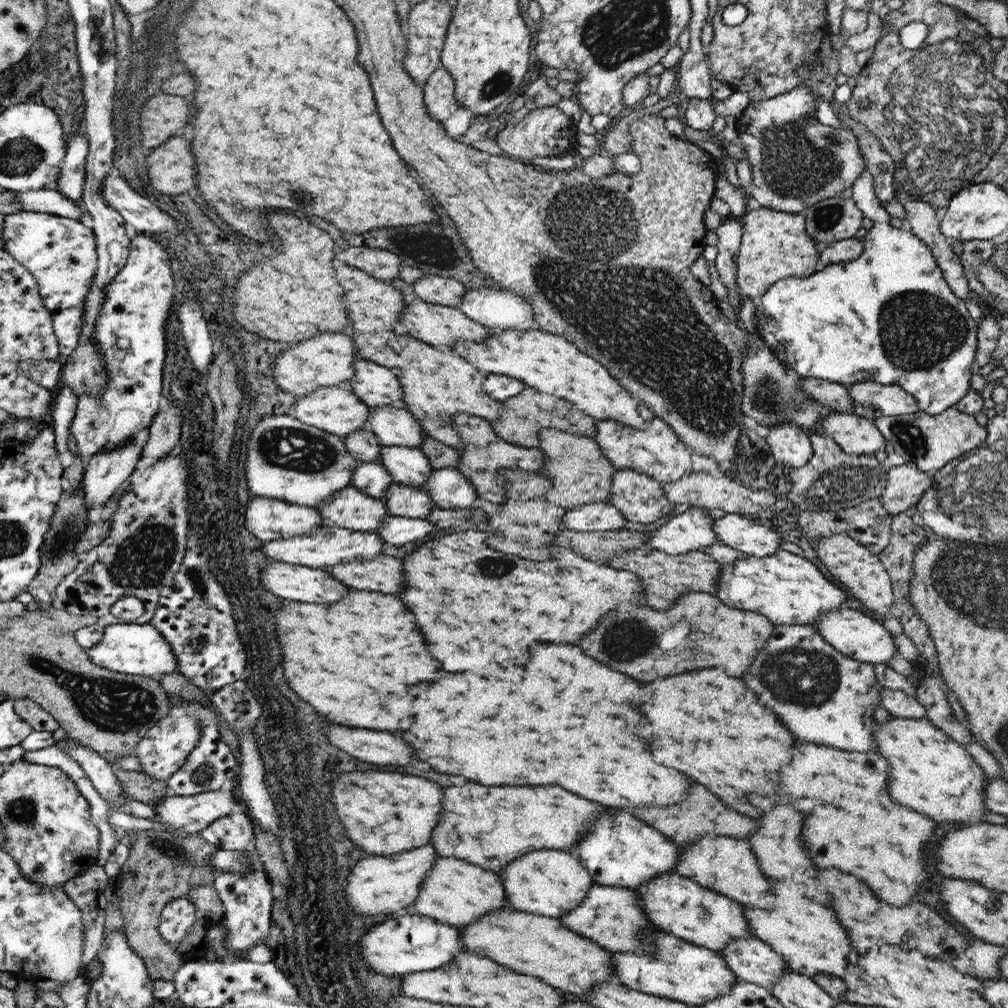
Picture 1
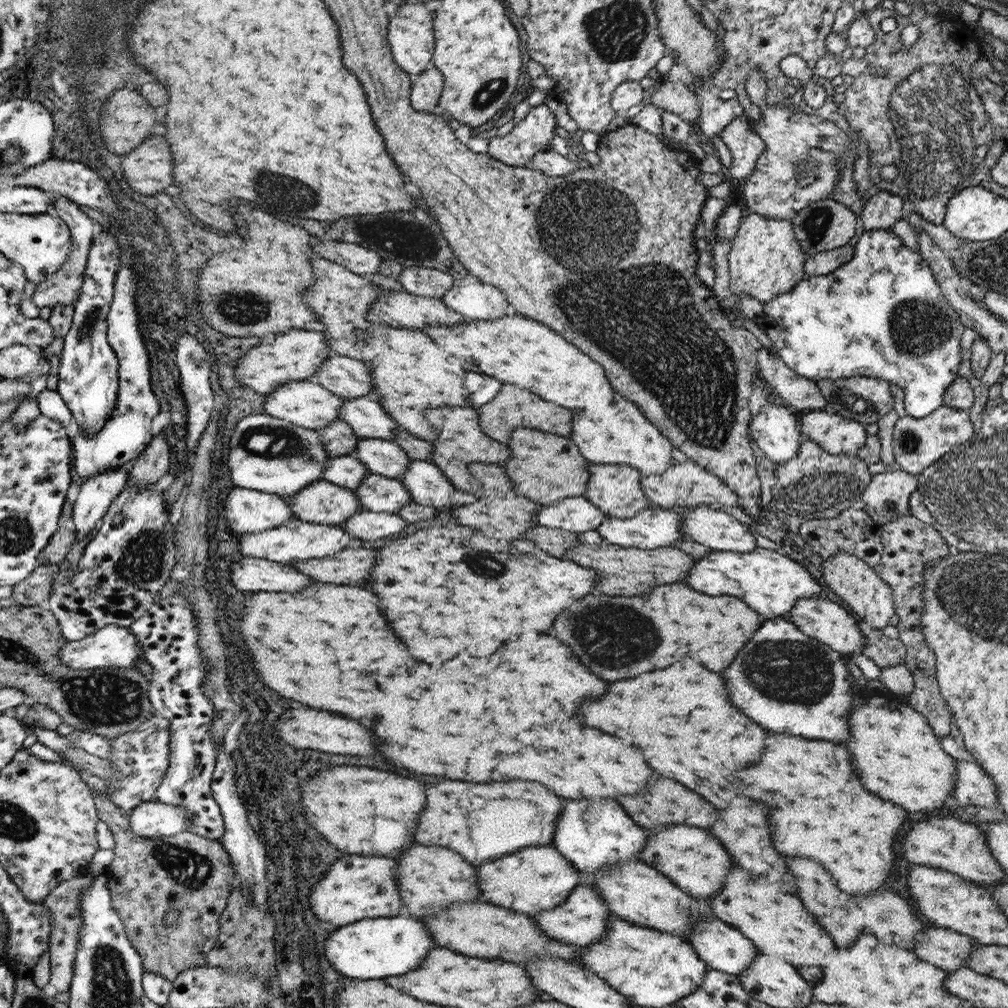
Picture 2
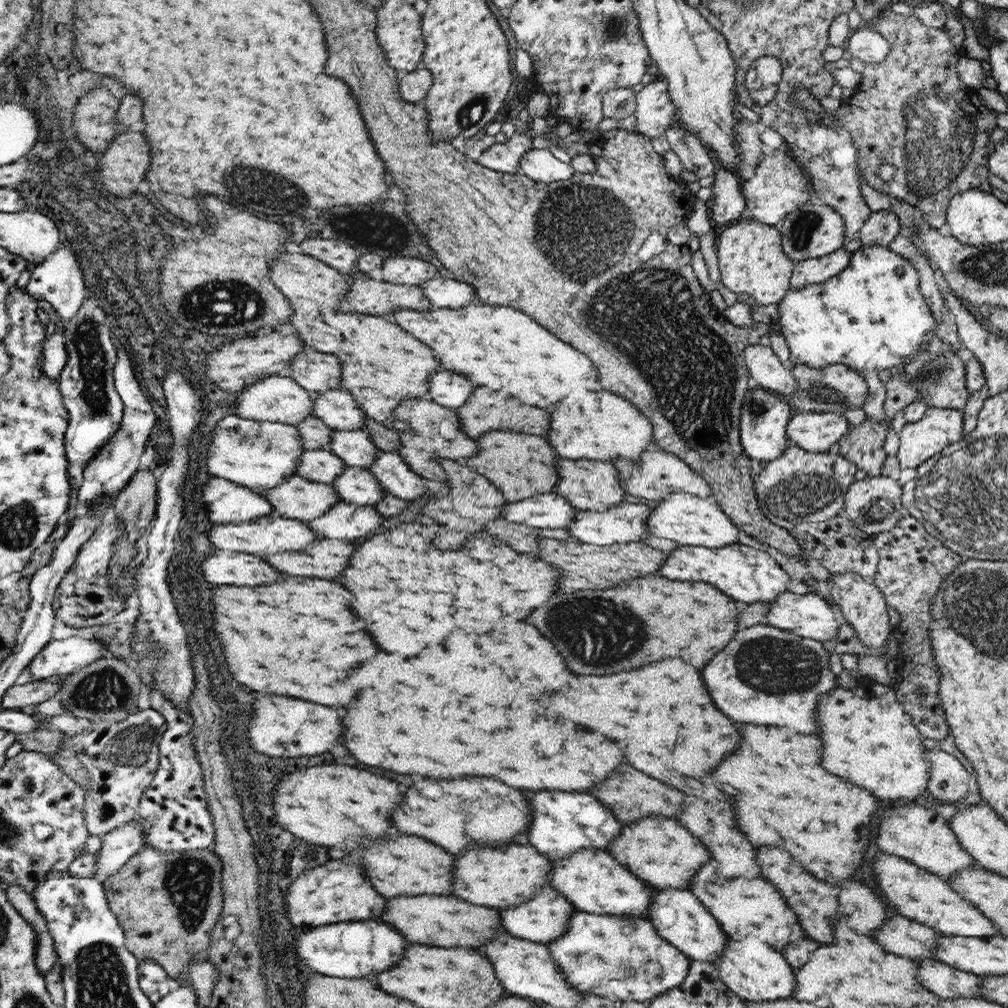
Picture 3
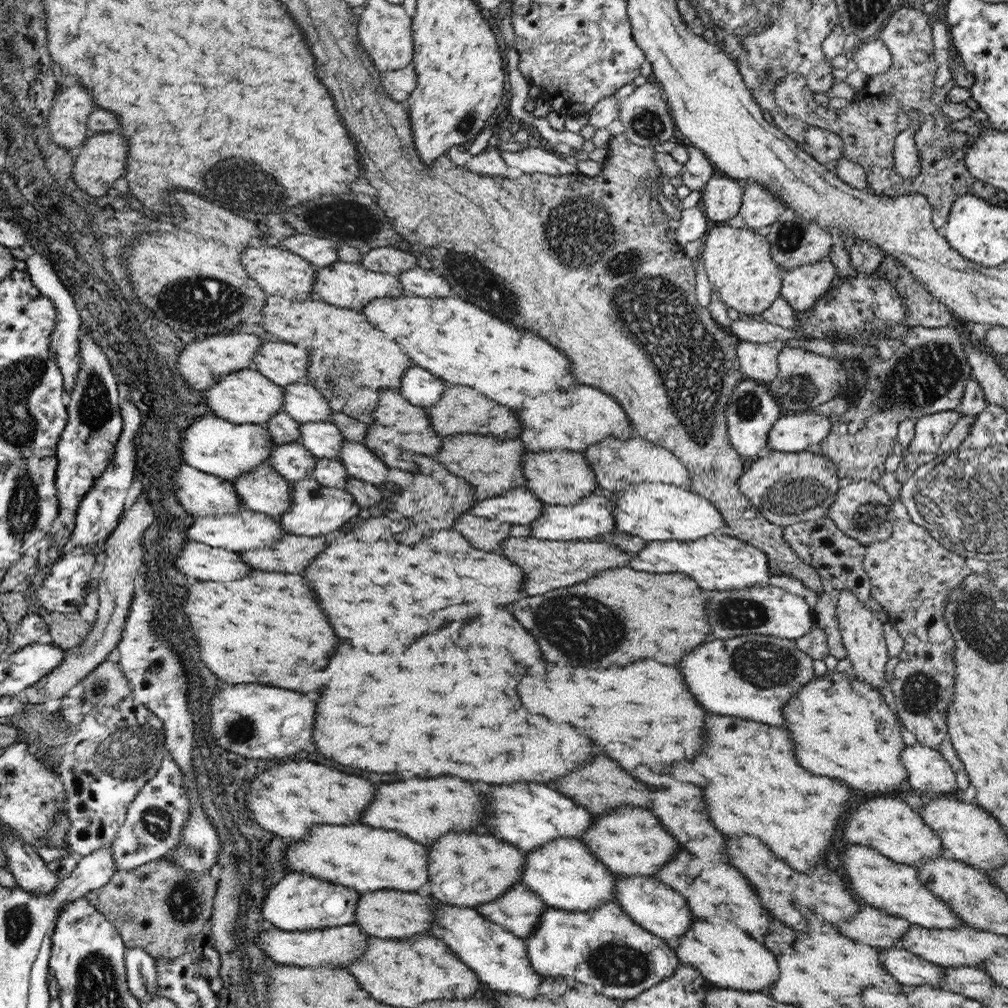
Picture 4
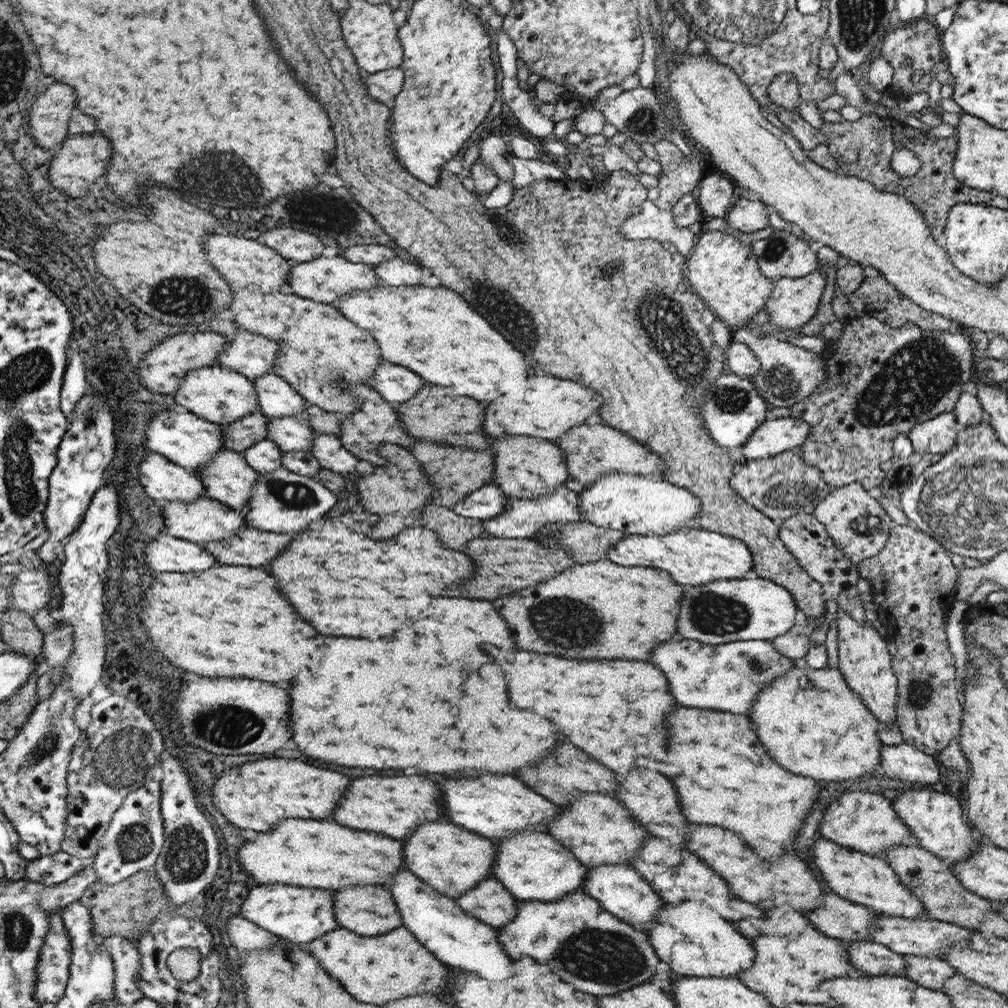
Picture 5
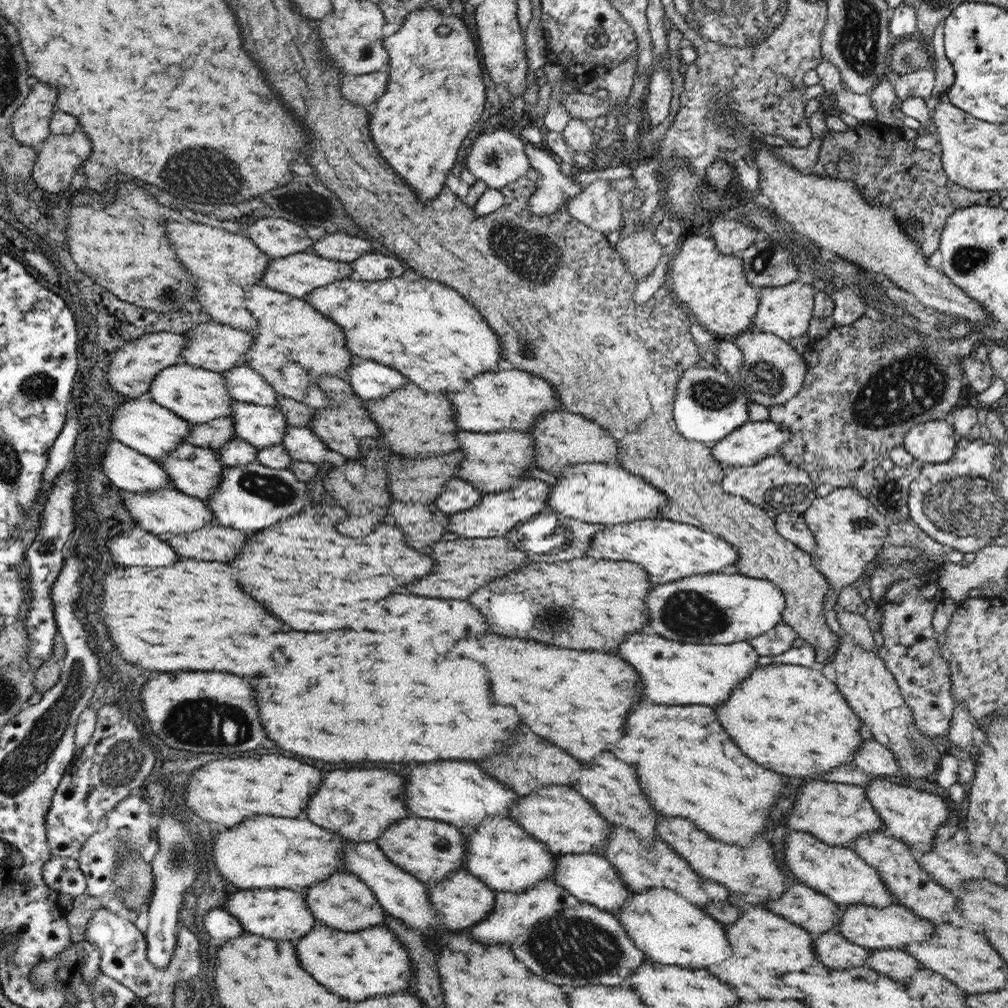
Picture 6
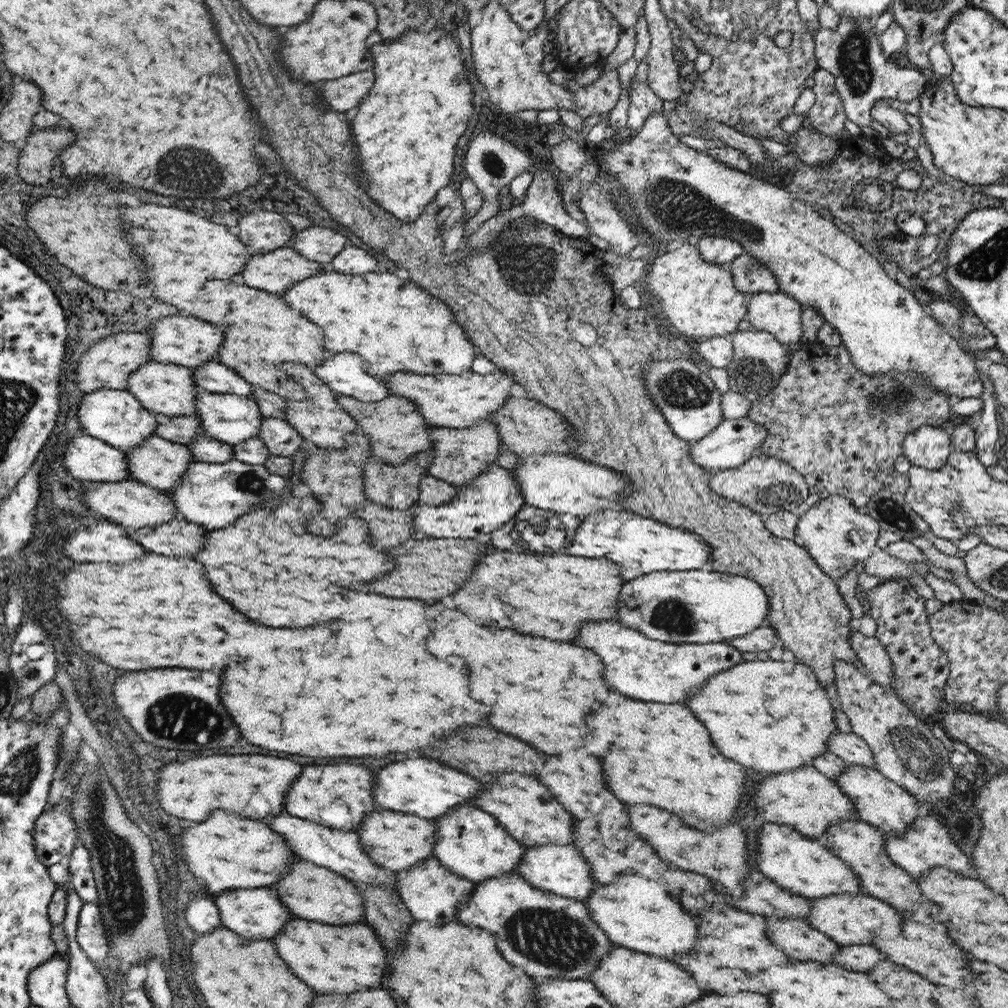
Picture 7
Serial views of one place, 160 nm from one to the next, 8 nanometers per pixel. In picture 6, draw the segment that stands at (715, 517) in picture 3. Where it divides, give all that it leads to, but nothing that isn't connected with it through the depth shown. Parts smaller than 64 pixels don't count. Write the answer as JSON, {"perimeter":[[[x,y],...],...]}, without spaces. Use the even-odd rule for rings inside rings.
{"perimeter":[[[613,462],[573,464],[558,476],[558,483],[550,486],[549,506],[556,515],[604,526],[657,519],[660,517],[661,508],[669,503],[669,497],[661,489]]]}

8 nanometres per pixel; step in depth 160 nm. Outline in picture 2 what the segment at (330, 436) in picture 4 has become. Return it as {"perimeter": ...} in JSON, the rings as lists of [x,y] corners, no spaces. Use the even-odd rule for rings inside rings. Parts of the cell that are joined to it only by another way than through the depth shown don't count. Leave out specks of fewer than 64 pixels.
{"perimeter":[[[360,438],[356,451],[350,456],[360,460],[372,474],[398,479],[405,474],[410,458],[398,448],[394,440]]]}

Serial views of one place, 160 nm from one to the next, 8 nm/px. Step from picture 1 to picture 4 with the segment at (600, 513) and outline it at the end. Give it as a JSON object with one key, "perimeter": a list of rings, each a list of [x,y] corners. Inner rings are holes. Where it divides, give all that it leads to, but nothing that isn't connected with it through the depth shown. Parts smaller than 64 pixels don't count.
{"perimeter":[[[520,487],[476,501],[468,510],[474,516],[496,519],[508,525],[532,525],[543,515],[545,503],[533,492]]]}

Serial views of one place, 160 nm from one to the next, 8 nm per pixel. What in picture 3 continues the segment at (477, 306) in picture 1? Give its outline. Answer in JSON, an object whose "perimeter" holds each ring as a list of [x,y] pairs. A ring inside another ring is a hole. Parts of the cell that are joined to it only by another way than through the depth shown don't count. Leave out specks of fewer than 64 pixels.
{"perimeter":[[[437,276],[423,282],[420,288],[425,292],[426,298],[432,303],[433,308],[456,310],[472,303],[481,303],[471,284],[450,276]]]}

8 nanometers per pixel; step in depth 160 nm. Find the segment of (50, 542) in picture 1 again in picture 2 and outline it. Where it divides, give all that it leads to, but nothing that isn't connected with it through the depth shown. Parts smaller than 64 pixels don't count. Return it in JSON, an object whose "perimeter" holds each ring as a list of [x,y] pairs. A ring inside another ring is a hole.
{"perimeter":[[[44,563],[28,578],[13,586],[12,598],[25,607],[45,605],[52,595],[57,570],[58,566]]]}

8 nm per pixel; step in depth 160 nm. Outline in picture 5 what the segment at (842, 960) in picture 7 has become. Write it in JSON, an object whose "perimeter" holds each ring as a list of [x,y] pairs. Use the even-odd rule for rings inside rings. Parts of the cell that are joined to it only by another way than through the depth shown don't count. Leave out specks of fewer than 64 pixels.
{"perimeter":[[[905,955],[907,965],[904,977],[935,991],[944,988],[944,981],[957,974],[957,968],[938,957]]]}

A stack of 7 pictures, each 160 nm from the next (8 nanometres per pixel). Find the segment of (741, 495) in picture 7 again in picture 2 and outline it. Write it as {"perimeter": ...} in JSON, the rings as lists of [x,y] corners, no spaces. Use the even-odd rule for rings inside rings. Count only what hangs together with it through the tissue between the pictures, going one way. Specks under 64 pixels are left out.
{"perimeter":[[[803,439],[798,455],[786,463],[776,465],[776,486],[772,489],[769,510],[788,526],[790,531],[798,532],[800,525],[808,520],[835,518],[843,510],[864,509],[866,503],[861,494],[869,486],[873,474],[868,463],[856,454],[833,454],[824,452],[817,442]]]}

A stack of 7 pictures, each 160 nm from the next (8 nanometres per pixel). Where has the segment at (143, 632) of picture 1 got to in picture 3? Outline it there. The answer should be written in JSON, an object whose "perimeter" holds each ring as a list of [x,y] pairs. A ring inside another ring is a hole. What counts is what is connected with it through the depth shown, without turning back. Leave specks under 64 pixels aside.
{"perimeter":[[[79,634],[62,640],[52,639],[27,667],[38,681],[42,681],[80,671],[108,655],[108,647],[102,641]]]}

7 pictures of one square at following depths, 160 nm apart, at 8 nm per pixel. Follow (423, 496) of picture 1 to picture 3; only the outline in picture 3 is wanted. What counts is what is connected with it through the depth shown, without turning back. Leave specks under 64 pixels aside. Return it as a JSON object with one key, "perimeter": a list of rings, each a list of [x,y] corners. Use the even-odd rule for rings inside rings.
{"perimeter":[[[347,466],[332,486],[342,501],[362,506],[374,507],[389,494],[372,472],[360,467]]]}

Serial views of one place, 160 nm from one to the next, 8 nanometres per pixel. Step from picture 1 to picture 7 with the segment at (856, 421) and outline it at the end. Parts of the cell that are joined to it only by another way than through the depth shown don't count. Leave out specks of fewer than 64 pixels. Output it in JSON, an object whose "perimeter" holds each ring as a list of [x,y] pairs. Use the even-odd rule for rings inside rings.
{"perimeter":[[[728,419],[720,422],[709,435],[691,444],[691,457],[710,472],[725,471],[746,464],[757,455],[758,447],[765,442],[767,430],[749,419]]]}

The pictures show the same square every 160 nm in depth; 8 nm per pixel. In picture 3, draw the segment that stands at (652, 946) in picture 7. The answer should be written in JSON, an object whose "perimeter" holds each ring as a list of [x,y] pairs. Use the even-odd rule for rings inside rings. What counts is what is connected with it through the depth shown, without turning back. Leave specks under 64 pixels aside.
{"perimeter":[[[750,935],[740,940],[728,936],[726,943],[723,952],[712,964],[718,969],[722,982],[735,996],[744,1001],[754,1002],[785,1000],[792,997],[795,991],[794,969],[783,953]]]}

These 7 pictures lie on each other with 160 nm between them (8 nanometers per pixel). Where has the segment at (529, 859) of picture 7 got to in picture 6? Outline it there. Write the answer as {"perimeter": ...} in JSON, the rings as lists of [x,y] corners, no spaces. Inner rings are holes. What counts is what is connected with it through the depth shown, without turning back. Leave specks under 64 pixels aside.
{"perimeter":[[[558,854],[557,870],[550,880],[568,890],[577,900],[596,905],[613,914],[625,907],[633,896],[625,881],[618,876],[617,869],[614,869],[606,857],[598,854]]]}

